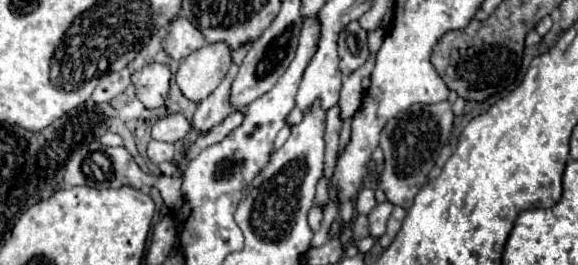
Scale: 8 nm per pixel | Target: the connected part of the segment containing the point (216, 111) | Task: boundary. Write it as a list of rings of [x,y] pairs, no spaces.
[[[235,65],[225,75],[221,85],[205,101],[201,101],[197,105],[197,111],[193,115],[193,127],[197,131],[209,131],[211,127],[219,125],[223,119],[227,119],[231,113],[235,113],[235,111],[245,113],[247,111],[247,107],[235,107],[229,101],[229,91],[231,91],[233,79],[235,79]]]

